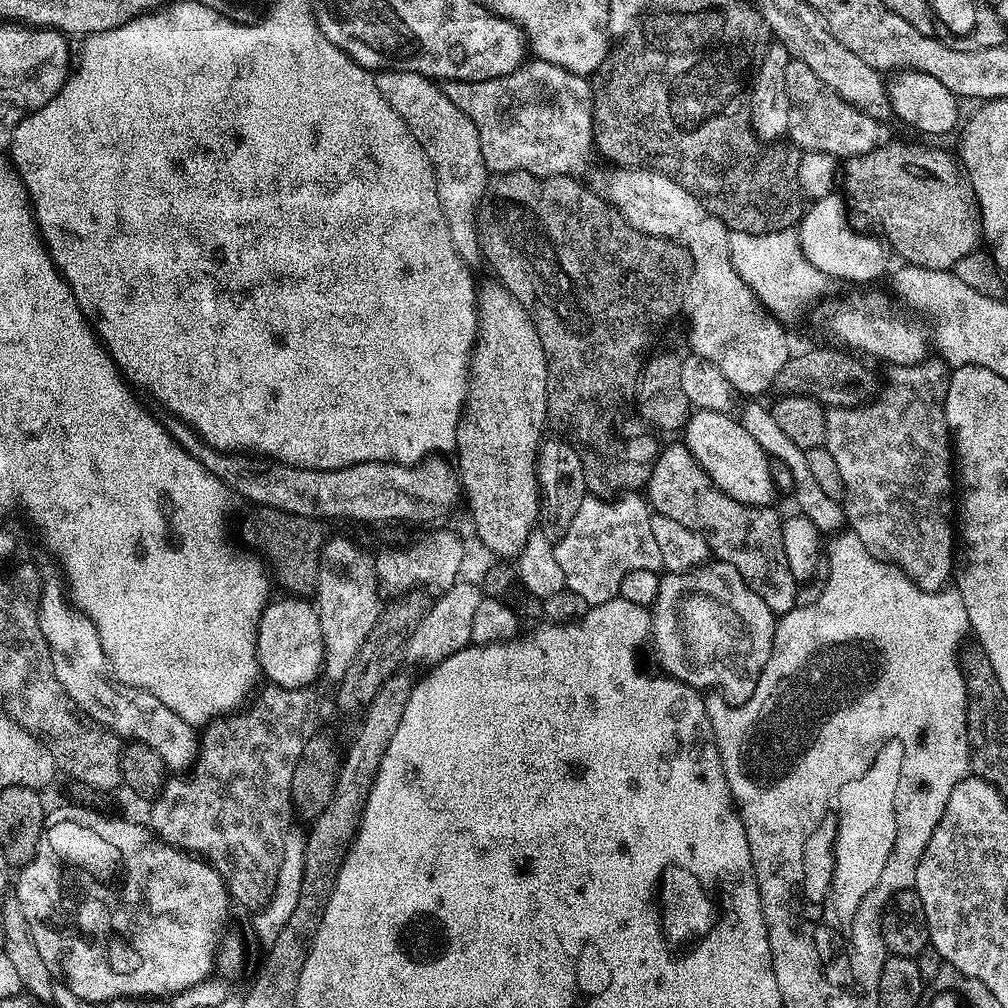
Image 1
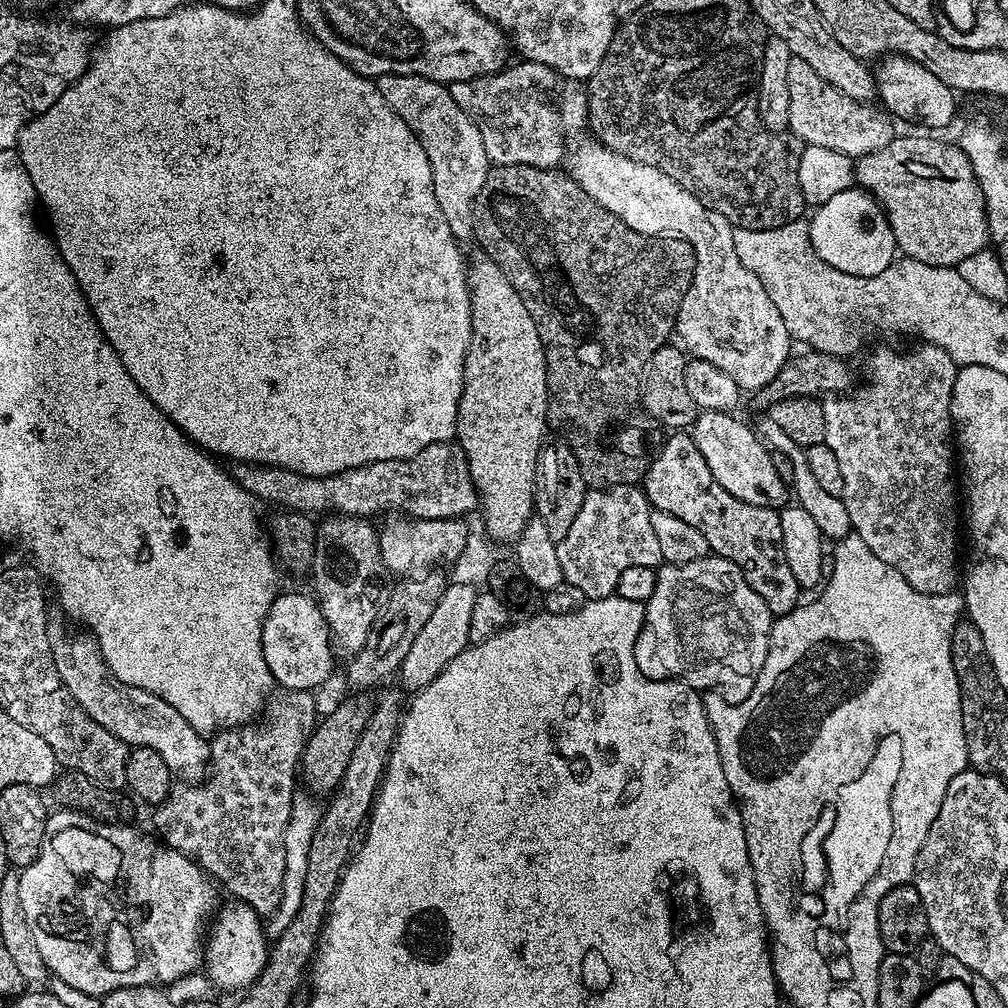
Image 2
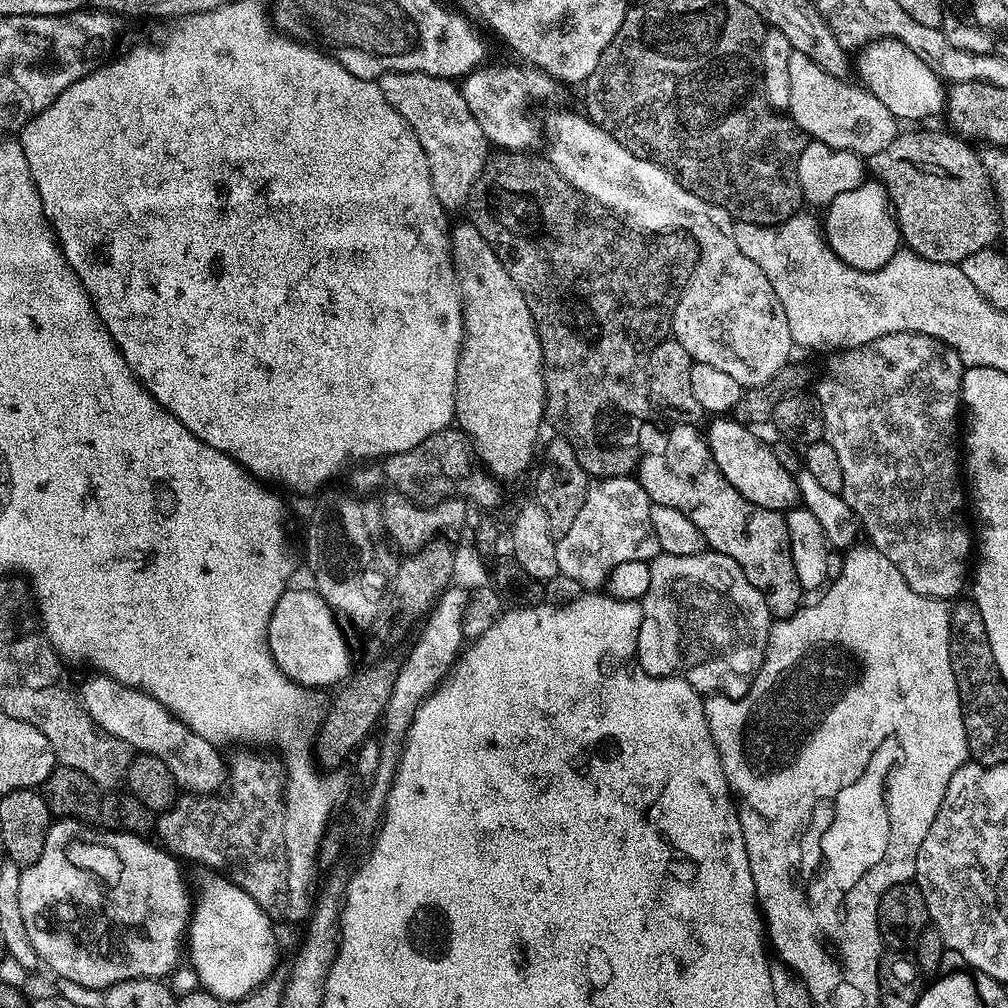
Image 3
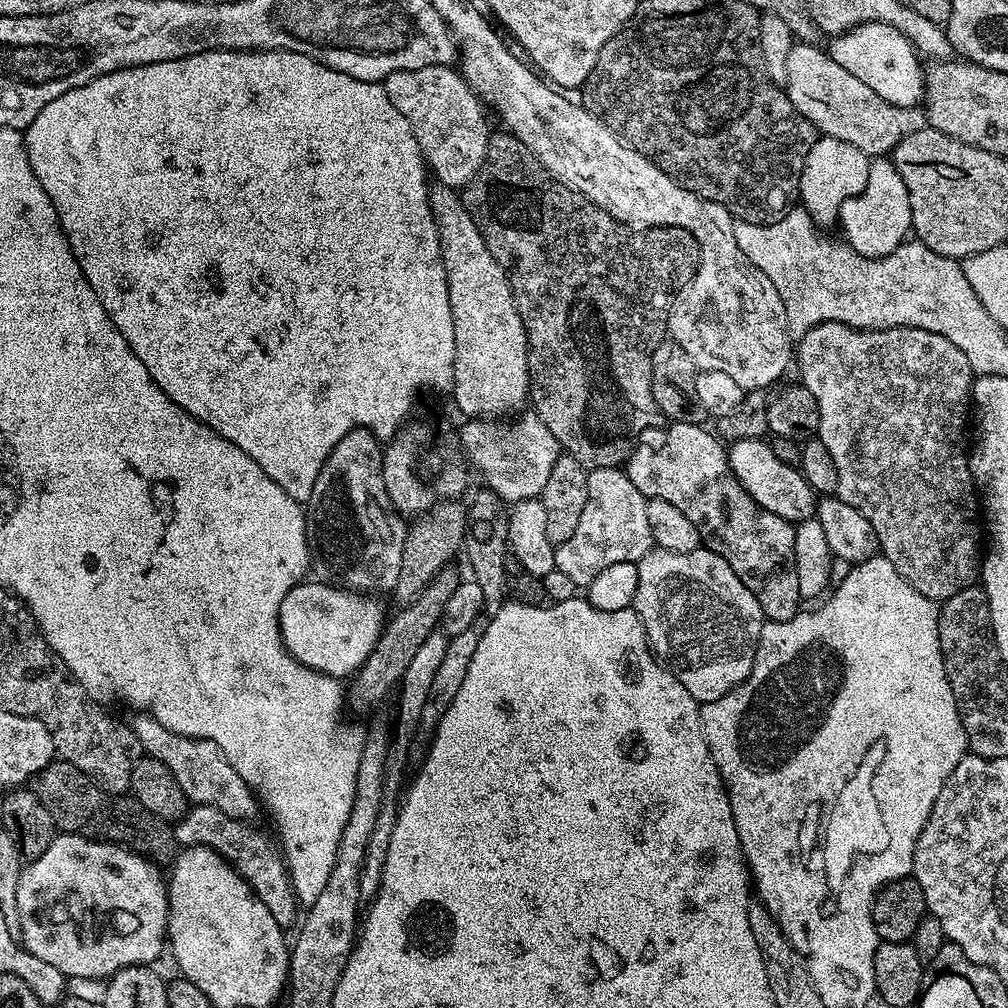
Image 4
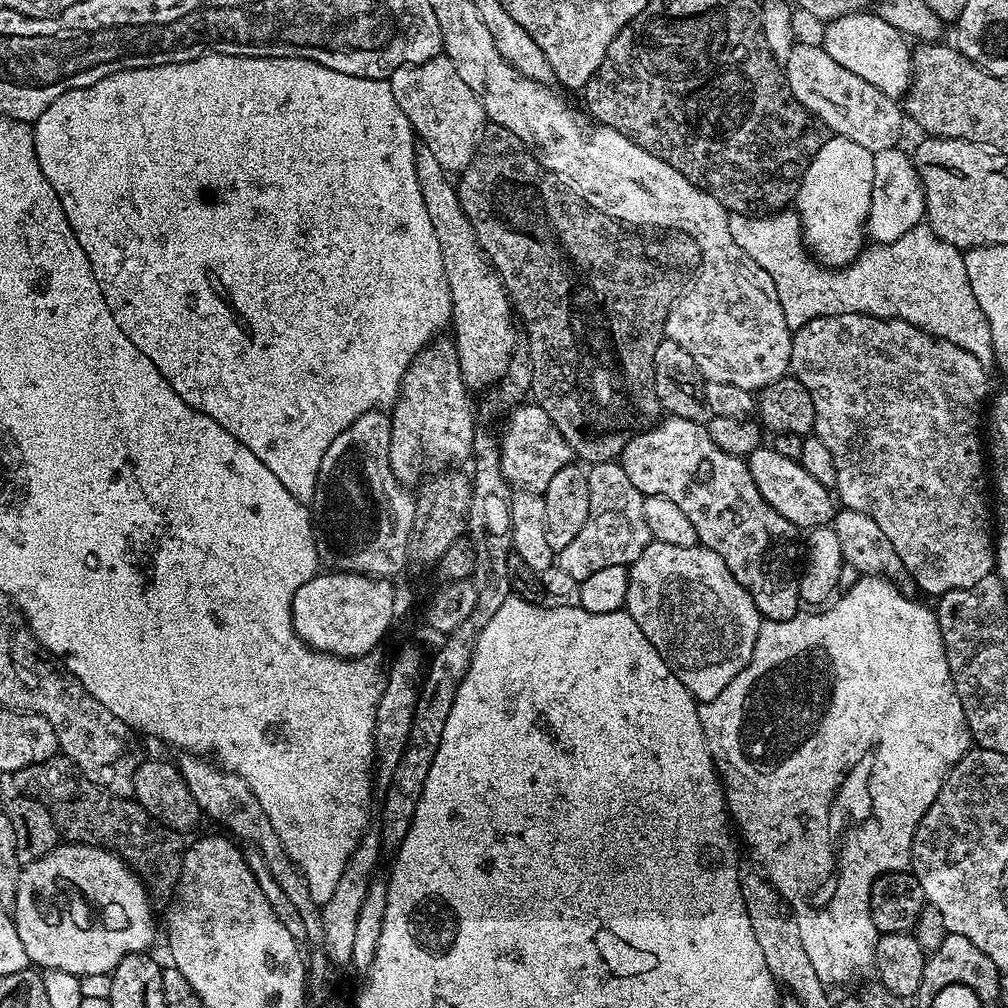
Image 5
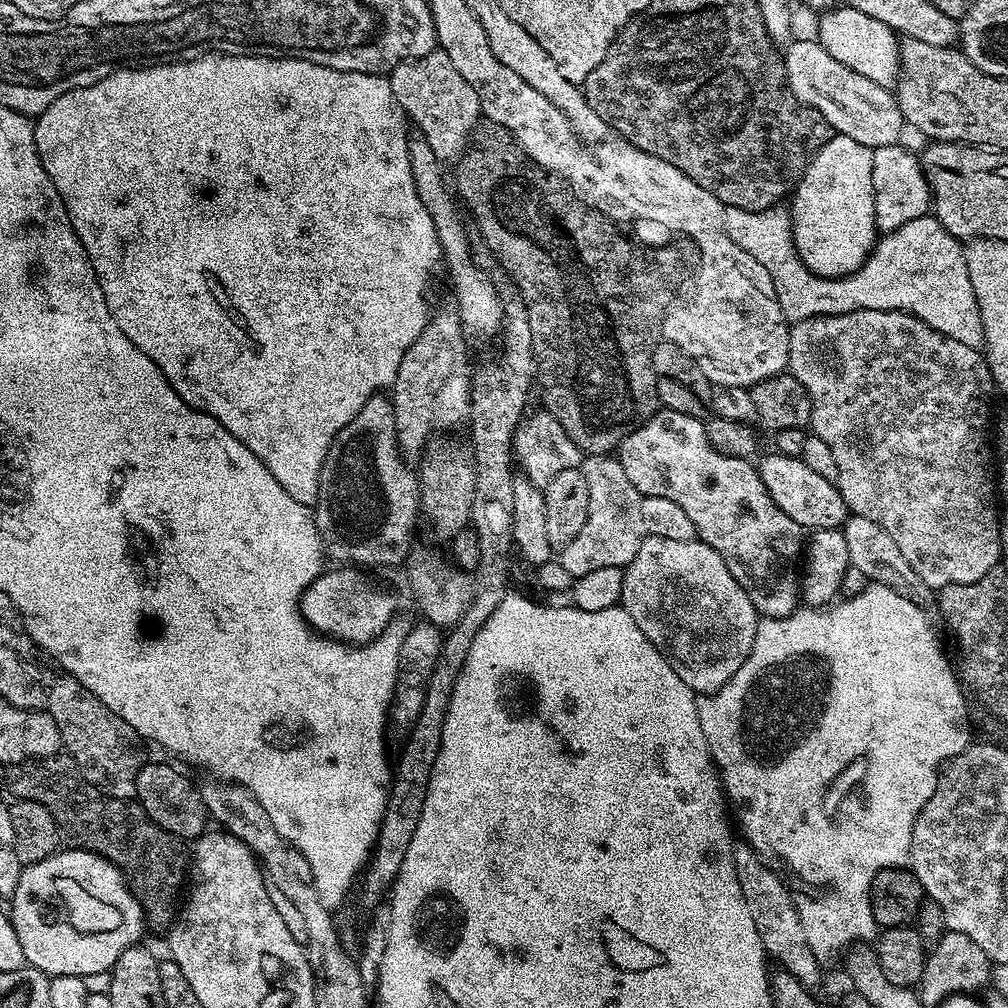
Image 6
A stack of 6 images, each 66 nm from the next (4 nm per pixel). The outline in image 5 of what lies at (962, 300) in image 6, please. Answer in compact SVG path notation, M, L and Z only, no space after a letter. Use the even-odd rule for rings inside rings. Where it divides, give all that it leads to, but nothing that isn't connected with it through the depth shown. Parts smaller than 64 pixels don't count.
M781 210L759 216L747 216L741 212L733 212L728 217L728 225L734 242L738 242L738 246L742 246L742 250L746 250L746 254L750 254L750 258L754 258L754 262L758 262L758 266L762 266L762 270L766 270L766 274L770 274L770 278L774 280L775 289L778 293L778 302L782 307L782 314L786 314L786 326L788 328L795 330L806 326L806 322L810 322L814 318L833 316L834 314L866 314L867 316L877 316L887 320L905 320L922 330L926 330L931 336L937 336L946 342L954 342L954 346L962 346L962 350L966 350L966 354L974 354L974 358L978 358L978 362L985 366L993 363L990 324L986 322L986 314L982 314L982 306L978 306L978 301L974 298L974 290L970 290L970 278L966 278L964 252L955 248L950 242L938 238L938 234L934 234L934 230L928 227L927 223L921 222L915 228L906 230L906 234L902 234L900 238L889 244L876 244L875 246L865 247L860 255L844 268L825 268L823 264L812 259L811 252L804 244L804 236L800 232L800 216L794 210Z

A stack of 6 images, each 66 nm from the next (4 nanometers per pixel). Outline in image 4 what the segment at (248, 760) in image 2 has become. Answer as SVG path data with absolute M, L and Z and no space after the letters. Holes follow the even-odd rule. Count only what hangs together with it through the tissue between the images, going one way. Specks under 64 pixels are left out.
M198 804L189 807L188 813L181 820L175 821L174 833L177 845L185 848L206 846L216 851L252 887L262 906L270 910L274 922L278 922L278 926L282 929L291 929L291 924L297 923L298 901L296 891L292 888L292 878L288 875L288 865L278 851L277 845L275 848L258 829L252 827L256 826L230 818L219 812L215 806Z

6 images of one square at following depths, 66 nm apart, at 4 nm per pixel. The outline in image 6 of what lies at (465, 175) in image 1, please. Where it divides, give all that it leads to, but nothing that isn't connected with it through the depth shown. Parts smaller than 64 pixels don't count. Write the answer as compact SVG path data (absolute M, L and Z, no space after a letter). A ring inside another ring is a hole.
M437 50L417 60L402 62L392 71L390 79L394 98L398 102L400 111L404 113L415 128L422 130L422 134L426 134L426 142L430 142L434 154L438 154L438 158L442 161L455 161L460 153L468 147L468 137L471 136L473 128L481 119L482 113L474 86L470 86L466 82L466 78L462 78L462 74L458 74L454 62L450 62L450 54Z

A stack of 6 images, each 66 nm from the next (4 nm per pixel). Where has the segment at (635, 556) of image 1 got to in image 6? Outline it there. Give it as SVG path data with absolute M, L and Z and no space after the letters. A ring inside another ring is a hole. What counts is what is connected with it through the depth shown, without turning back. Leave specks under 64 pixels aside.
M612 454L588 456L582 470L590 490L590 514L586 514L586 526L582 526L578 538L558 552L560 564L566 566L573 578L605 566L627 568L646 535L642 526L642 496L634 482L626 478L626 470L622 470L619 459Z

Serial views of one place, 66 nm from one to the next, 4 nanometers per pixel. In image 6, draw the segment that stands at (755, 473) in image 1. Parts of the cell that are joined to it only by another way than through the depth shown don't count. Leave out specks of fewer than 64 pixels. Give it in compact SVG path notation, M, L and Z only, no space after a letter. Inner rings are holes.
M771 455L759 461L758 471L777 506L805 530L843 529L850 513L839 487L833 481L814 474L814 470L810 470L810 466L806 466L799 456Z

